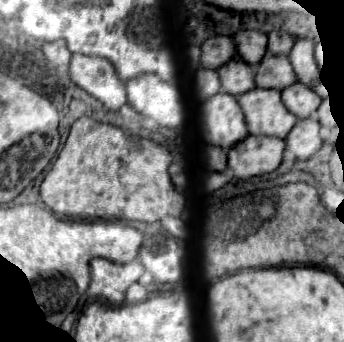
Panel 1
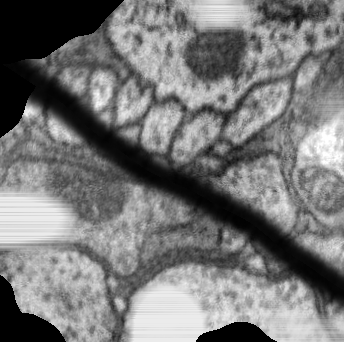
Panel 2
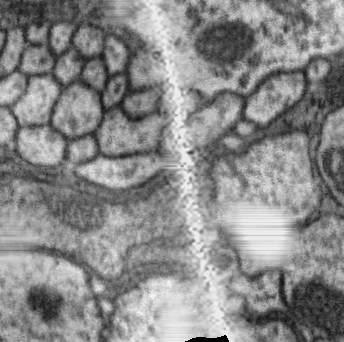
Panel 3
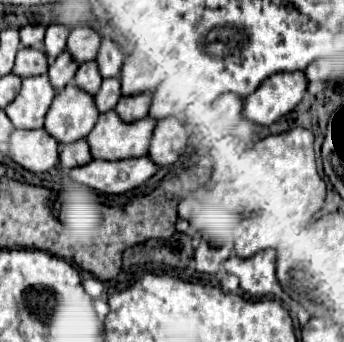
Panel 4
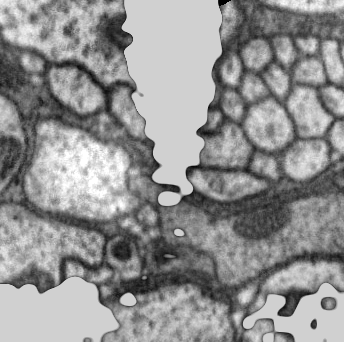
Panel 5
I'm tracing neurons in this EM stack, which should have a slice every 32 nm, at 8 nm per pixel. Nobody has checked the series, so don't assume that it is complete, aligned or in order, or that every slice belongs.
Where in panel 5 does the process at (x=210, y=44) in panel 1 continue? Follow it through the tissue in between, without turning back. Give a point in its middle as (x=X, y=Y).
(x=258, y=55)

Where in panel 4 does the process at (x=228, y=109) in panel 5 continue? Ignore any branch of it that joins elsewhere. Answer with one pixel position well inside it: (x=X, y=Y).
(x=105, y=98)

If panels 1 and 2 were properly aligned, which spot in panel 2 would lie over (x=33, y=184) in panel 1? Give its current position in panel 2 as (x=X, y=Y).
(x=302, y=212)

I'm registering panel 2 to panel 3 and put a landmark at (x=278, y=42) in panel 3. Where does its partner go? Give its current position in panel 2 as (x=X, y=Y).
(x=267, y=45)

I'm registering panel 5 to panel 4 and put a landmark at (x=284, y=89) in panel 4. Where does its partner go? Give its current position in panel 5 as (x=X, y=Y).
(x=65, y=80)

